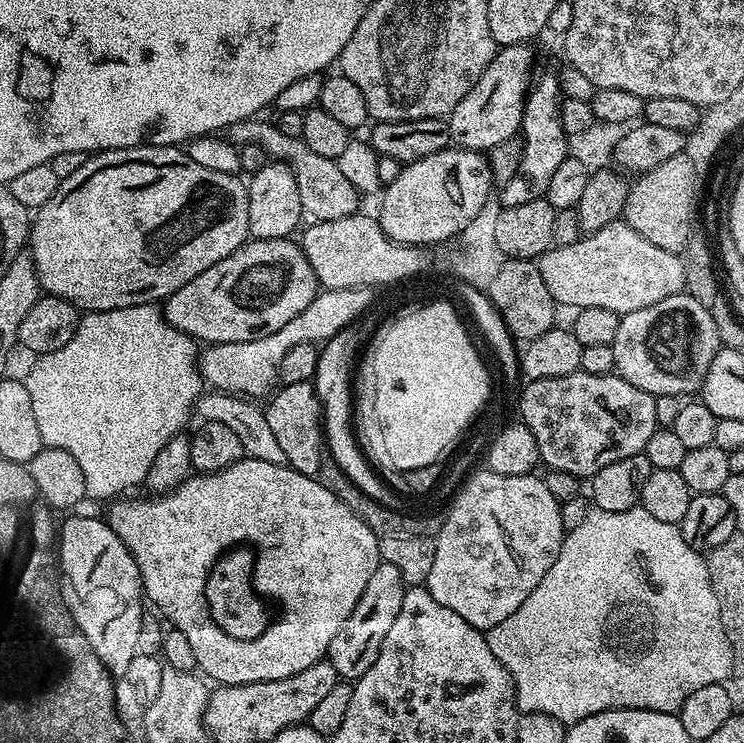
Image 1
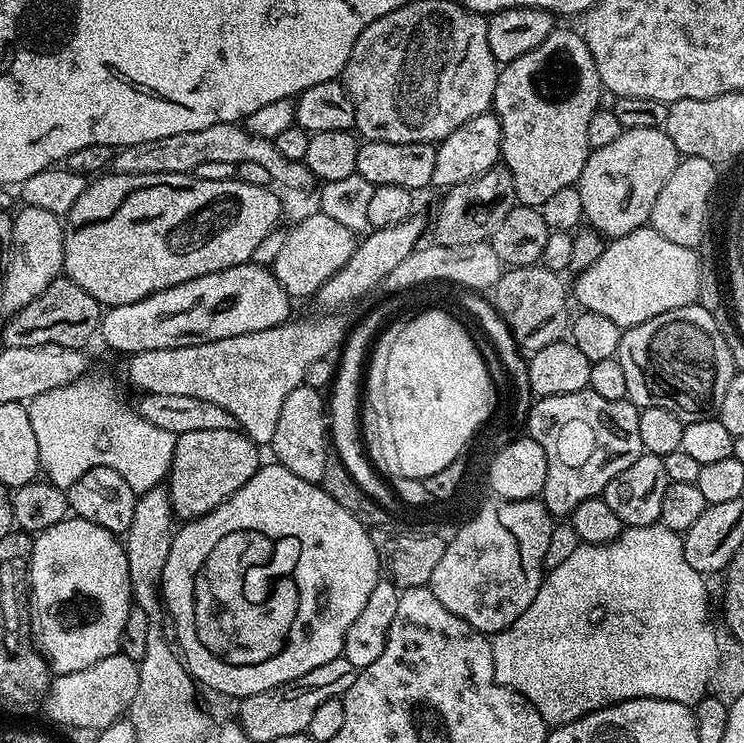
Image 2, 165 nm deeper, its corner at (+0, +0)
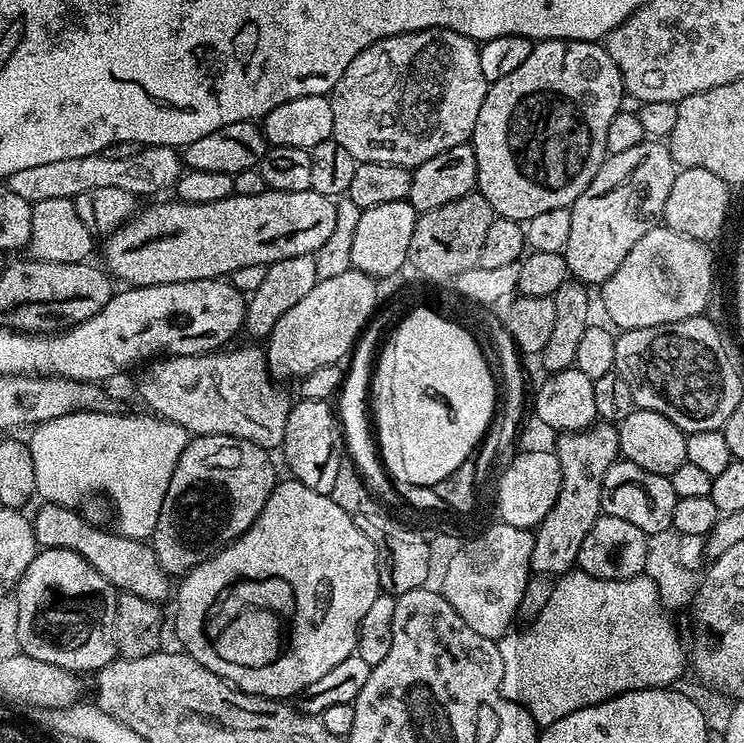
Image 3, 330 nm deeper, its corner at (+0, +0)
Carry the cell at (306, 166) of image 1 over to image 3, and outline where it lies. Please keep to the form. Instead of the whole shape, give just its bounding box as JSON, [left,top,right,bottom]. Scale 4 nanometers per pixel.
[6,144,182,206]

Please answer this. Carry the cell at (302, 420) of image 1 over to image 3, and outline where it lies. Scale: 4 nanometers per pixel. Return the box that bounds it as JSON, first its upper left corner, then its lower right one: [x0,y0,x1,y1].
[282,399,346,496]

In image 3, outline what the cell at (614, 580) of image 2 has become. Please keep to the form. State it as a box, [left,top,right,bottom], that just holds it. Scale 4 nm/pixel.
[498,570,686,726]

